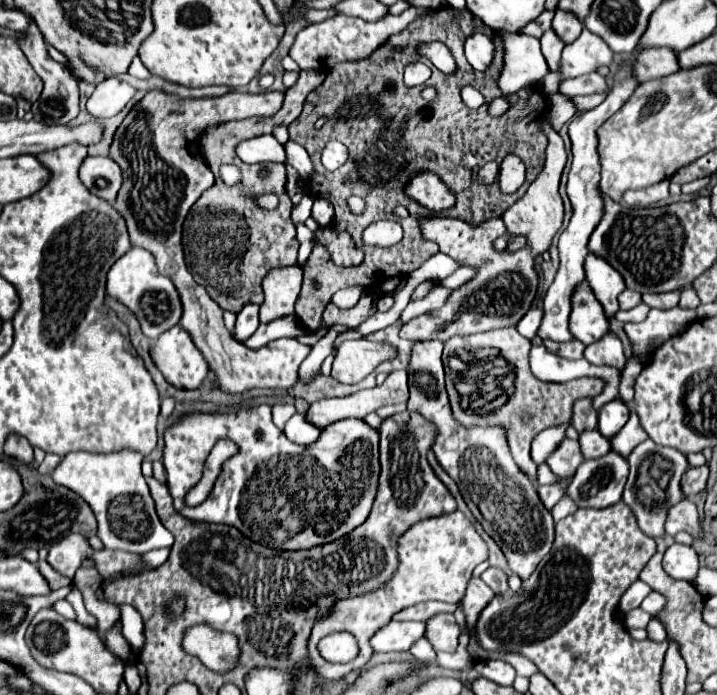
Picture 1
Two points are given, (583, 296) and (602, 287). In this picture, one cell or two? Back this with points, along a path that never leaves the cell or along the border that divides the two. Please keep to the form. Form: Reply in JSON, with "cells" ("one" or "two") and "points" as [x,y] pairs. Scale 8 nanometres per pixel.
{"cells":"two","points":[[585,277],[588,279],[595,297],[603,306],[605,315],[609,320]]}

